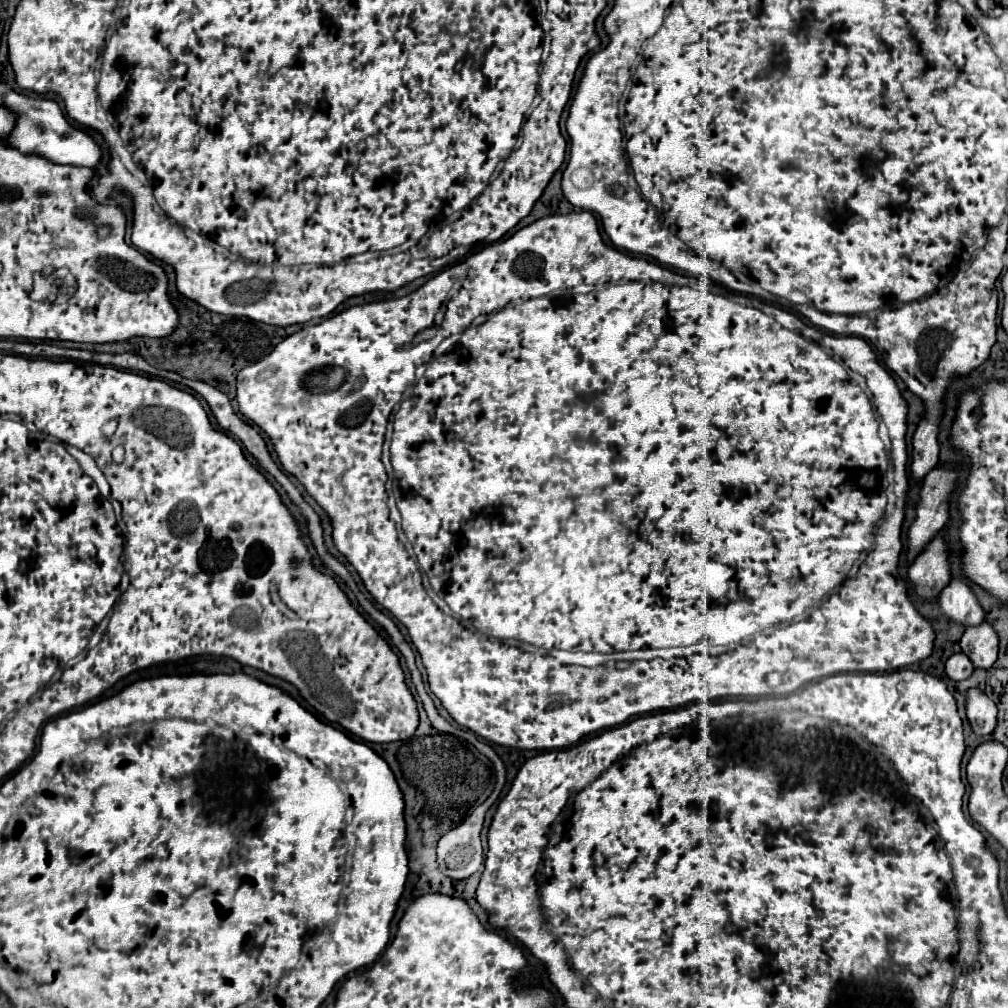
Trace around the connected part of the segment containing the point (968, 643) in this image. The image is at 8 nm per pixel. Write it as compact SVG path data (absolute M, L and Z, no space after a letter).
M984 619L982 625L966 629L960 639L962 653L966 653L974 667L980 669L990 669L994 665L998 657L998 643L998 633L988 623L988 619Z

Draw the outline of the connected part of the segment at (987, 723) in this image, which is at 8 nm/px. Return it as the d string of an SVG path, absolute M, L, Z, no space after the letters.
M976 687L966 691L966 715L976 735L990 735L996 727L996 703Z

